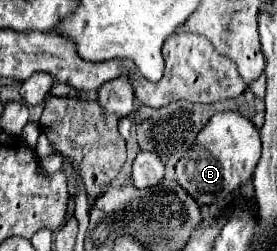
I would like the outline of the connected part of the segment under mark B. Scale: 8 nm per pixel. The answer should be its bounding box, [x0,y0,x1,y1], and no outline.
[175,112,261,204]

